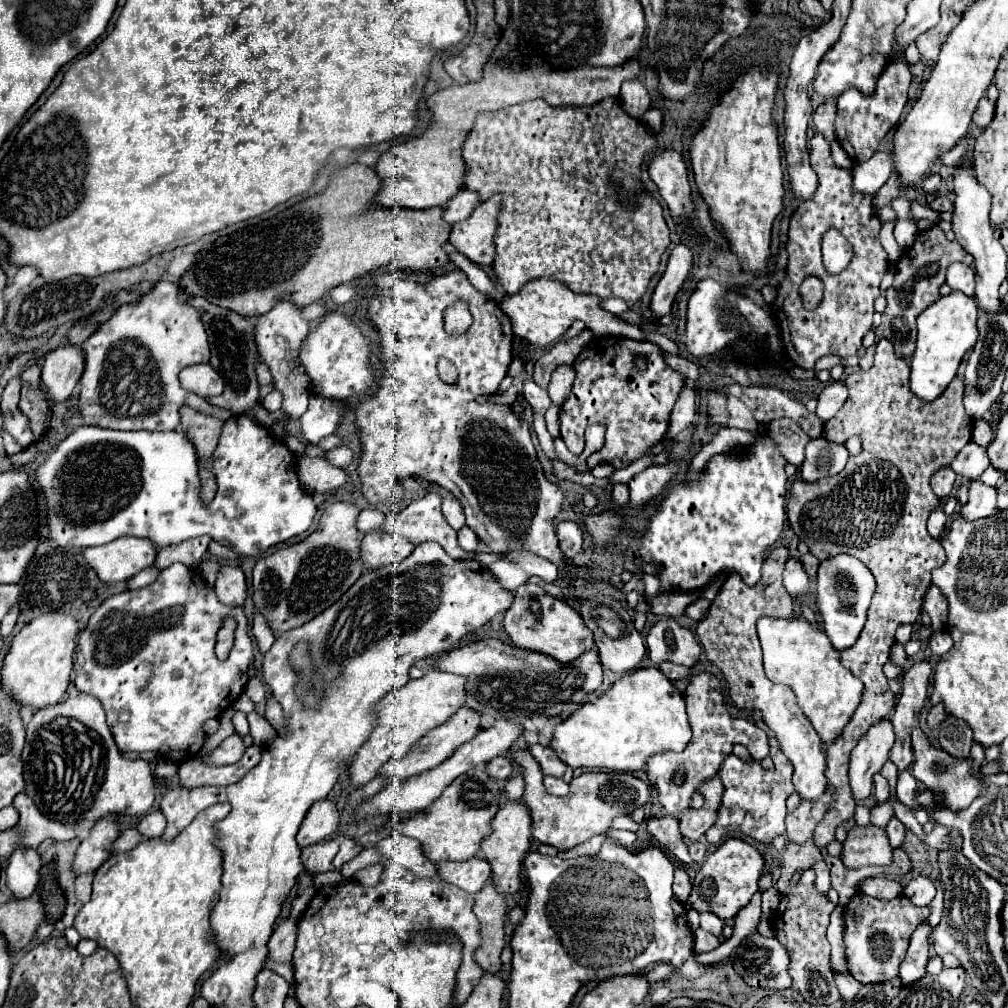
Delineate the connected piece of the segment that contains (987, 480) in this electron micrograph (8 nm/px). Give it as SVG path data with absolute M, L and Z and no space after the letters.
M989 466L987 470L980 476L980 480L983 482L983 484L987 484L987 486L997 486L999 484L999 479L1002 477L1002 473L999 472L996 468L993 468L993 466Z

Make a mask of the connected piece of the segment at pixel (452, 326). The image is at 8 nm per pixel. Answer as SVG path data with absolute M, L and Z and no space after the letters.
M463 300L453 302L447 310L445 310L445 330L453 336L463 334L469 330L469 326L473 324L473 316L467 308L467 304Z

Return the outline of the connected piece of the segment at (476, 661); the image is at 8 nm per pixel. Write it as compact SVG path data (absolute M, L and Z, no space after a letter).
M483 638L473 644L459 646L449 654L441 654L433 660L433 668L467 678L467 708L511 722L523 722L535 714L559 716L565 712L567 704L583 702L587 694L595 692L603 682L603 668L599 664L597 650L589 650L573 662L563 664L539 652L507 646L495 638Z

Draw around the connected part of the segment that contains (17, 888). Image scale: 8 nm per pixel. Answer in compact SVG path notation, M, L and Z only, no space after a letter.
M15 850L11 854L7 866L7 888L11 890L13 898L23 900L35 892L39 882L39 868L41 856L37 850Z

